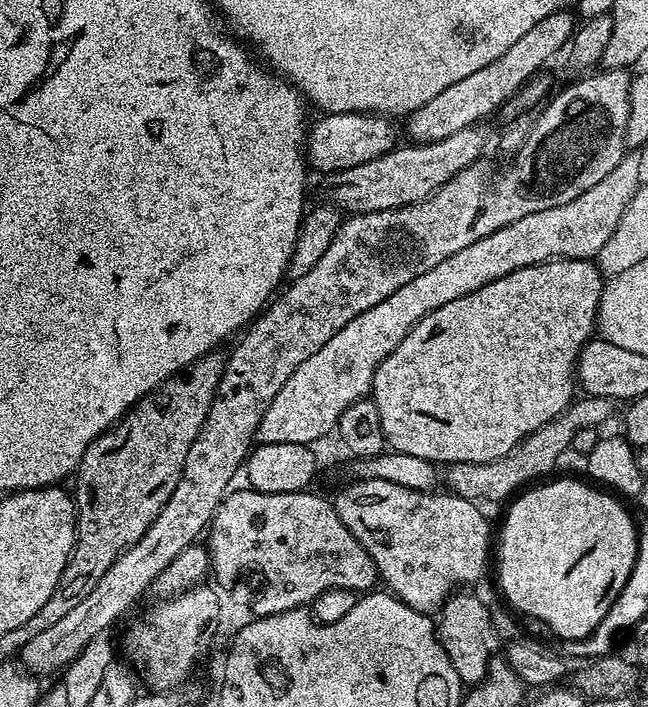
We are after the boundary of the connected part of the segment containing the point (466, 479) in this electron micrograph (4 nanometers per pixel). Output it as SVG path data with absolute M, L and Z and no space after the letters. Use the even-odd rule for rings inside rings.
M584 394L581 397L581 400L580 397L573 399L567 410L558 418L554 418L549 424L543 424L541 428L534 430L529 436L525 436L520 444L514 446L514 450L510 450L510 454L506 454L501 460L458 462L447 465L442 472L443 483L444 480L448 483L447 491L453 496L461 496L473 502L504 499L507 501L509 497L519 493L525 486L543 481L549 475L547 472L559 462L560 455L571 449L574 434L583 428L599 429L600 424L607 422L608 415L614 408L613 401L601 396Z

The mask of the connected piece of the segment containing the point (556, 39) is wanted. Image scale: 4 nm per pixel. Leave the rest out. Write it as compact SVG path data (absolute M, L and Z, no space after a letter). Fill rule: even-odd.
M571 11L555 12L538 26L526 30L502 58L494 58L494 62L482 66L482 70L470 74L470 78L462 78L454 82L454 86L446 86L446 90L435 93L430 102L418 106L418 110L407 113L408 140L418 144L438 142L442 138L450 138L450 134L458 134L458 130L466 130L479 125L479 120L487 118L491 112L496 112L504 103L511 101L516 93L541 71L547 60L555 58L568 47L568 40L578 27L578 20Z

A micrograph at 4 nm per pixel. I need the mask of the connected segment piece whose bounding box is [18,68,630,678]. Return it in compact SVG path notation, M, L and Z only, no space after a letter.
M622 68L598 70L583 78L573 79L576 81L569 88L562 89L560 93L557 91L539 109L540 117L535 117L527 138L511 157L512 165L509 168L491 168L486 162L487 159L481 158L475 164L466 166L466 170L454 174L450 182L442 185L421 204L349 215L341 223L338 234L334 234L334 242L330 242L326 254L322 254L322 258L318 258L317 264L307 274L302 274L302 278L291 281L287 285L289 288L285 287L264 311L243 329L242 335L235 341L236 349L227 353L224 373L218 382L214 402L206 414L206 422L202 422L202 430L198 438L194 438L186 454L182 478L178 486L174 486L174 494L170 494L158 518L154 518L146 534L142 534L142 538L131 544L114 562L114 566L110 566L110 570L102 574L98 586L86 598L82 598L82 602L78 602L78 606L74 606L70 614L64 615L59 622L54 622L54 626L42 630L42 634L30 638L30 642L20 648L19 663L40 678L44 678L47 672L59 673L67 668L74 658L78 658L78 654L82 654L84 647L94 637L107 633L108 627L119 616L127 617L133 611L131 608L143 598L144 592L146 596L151 589L154 578L158 578L158 574L162 574L162 570L166 570L166 566L170 566L170 562L174 562L174 558L178 558L178 554L182 554L186 546L197 543L205 535L208 525L212 523L212 515L216 513L216 507L233 487L232 479L235 478L236 471L239 468L241 471L242 465L248 459L249 451L256 440L258 422L262 422L266 406L274 402L274 394L278 394L278 390L286 386L286 378L290 378L290 374L294 374L294 370L298 370L298 366L302 366L302 362L306 362L310 354L322 350L322 346L326 346L326 342L330 342L330 338L334 338L334 334L338 334L338 330L342 330L342 326L346 326L350 318L358 318L362 310L370 310L370 306L386 302L386 298L390 298L394 290L406 286L406 282L418 278L418 274L426 274L426 270L438 266L438 262L450 258L450 254L466 250L470 242L478 242L486 238L486 234L494 234L494 230L502 230L502 226L510 226L518 222L518 218L526 218L526 214L538 214L538 210L550 210L554 206L574 202L578 194L586 194L590 186L602 182L602 178L606 178L606 174L610 174L610 170L614 170L614 166L618 166L618 162L622 162L626 155L624 127L628 121L629 79L629 73Z

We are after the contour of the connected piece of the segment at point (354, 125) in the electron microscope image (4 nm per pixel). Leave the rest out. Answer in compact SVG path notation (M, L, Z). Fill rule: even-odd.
M329 112L319 118L311 121L306 132L306 160L320 172L345 172L397 147L395 123L389 117L374 112Z

